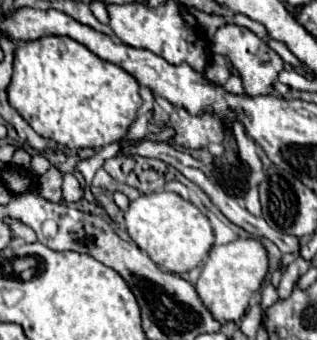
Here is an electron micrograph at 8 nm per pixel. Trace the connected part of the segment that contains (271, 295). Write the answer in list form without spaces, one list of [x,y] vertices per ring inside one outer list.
[[[266,283],[266,285],[262,285],[260,293],[262,293],[262,309],[266,309],[268,305],[272,305],[272,303],[278,299],[276,287],[274,287],[272,283]]]

